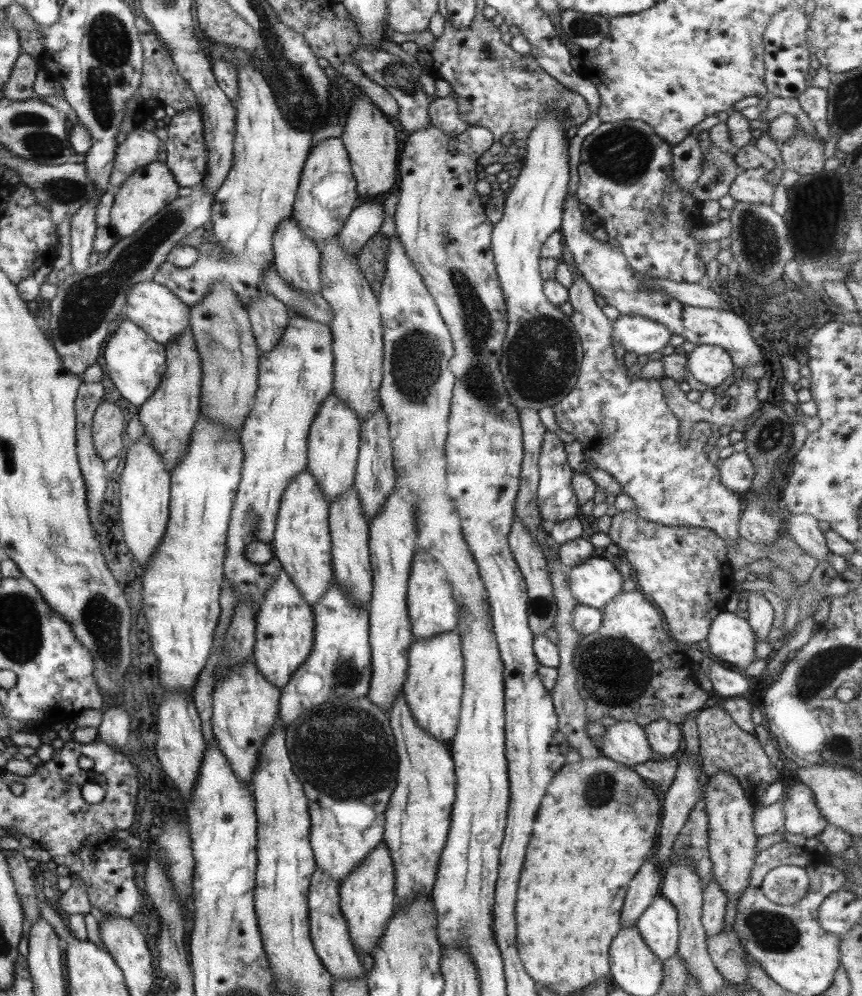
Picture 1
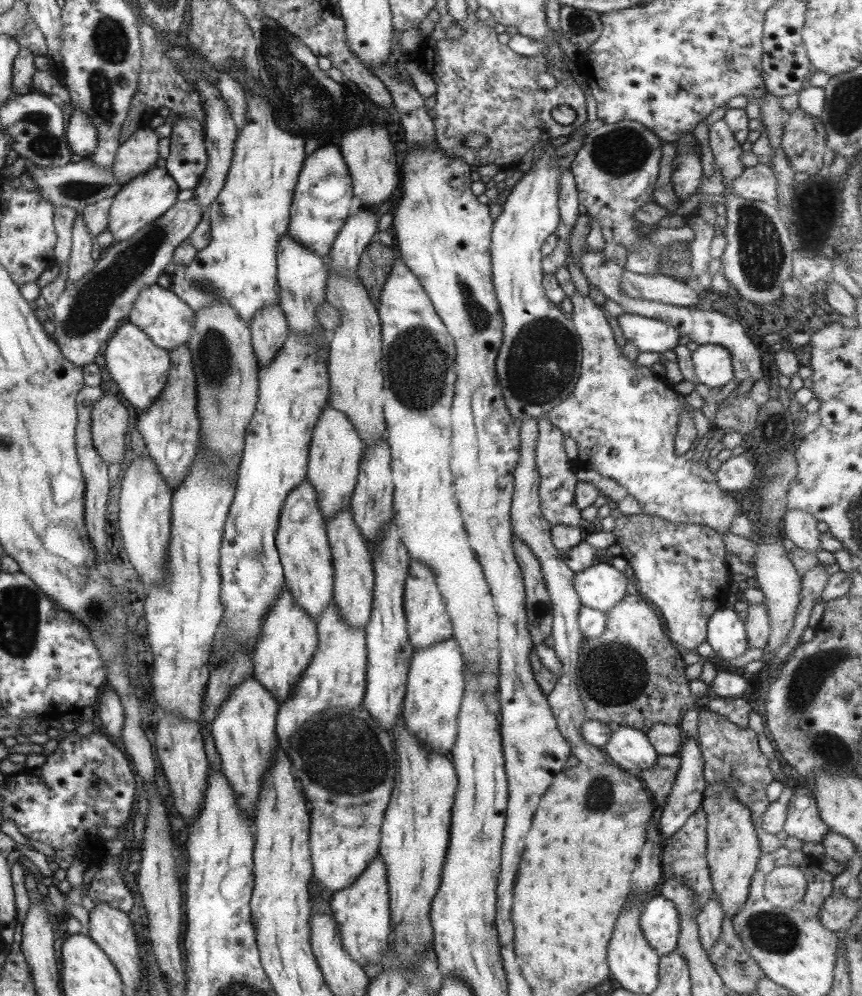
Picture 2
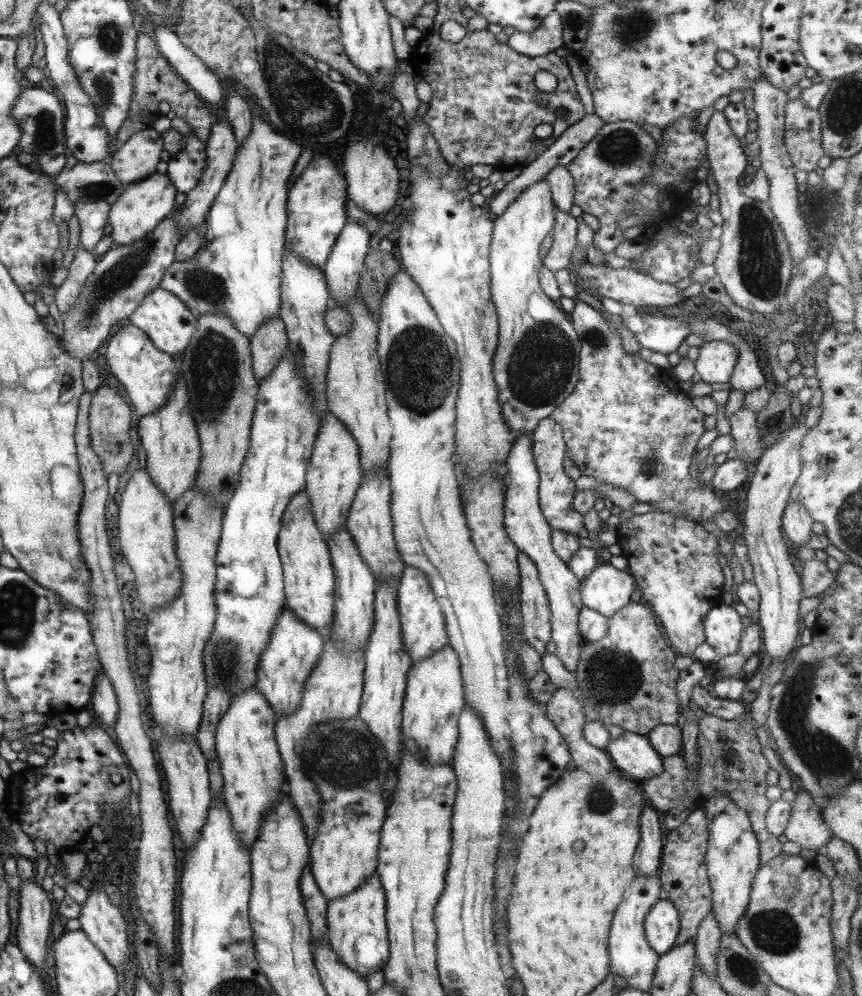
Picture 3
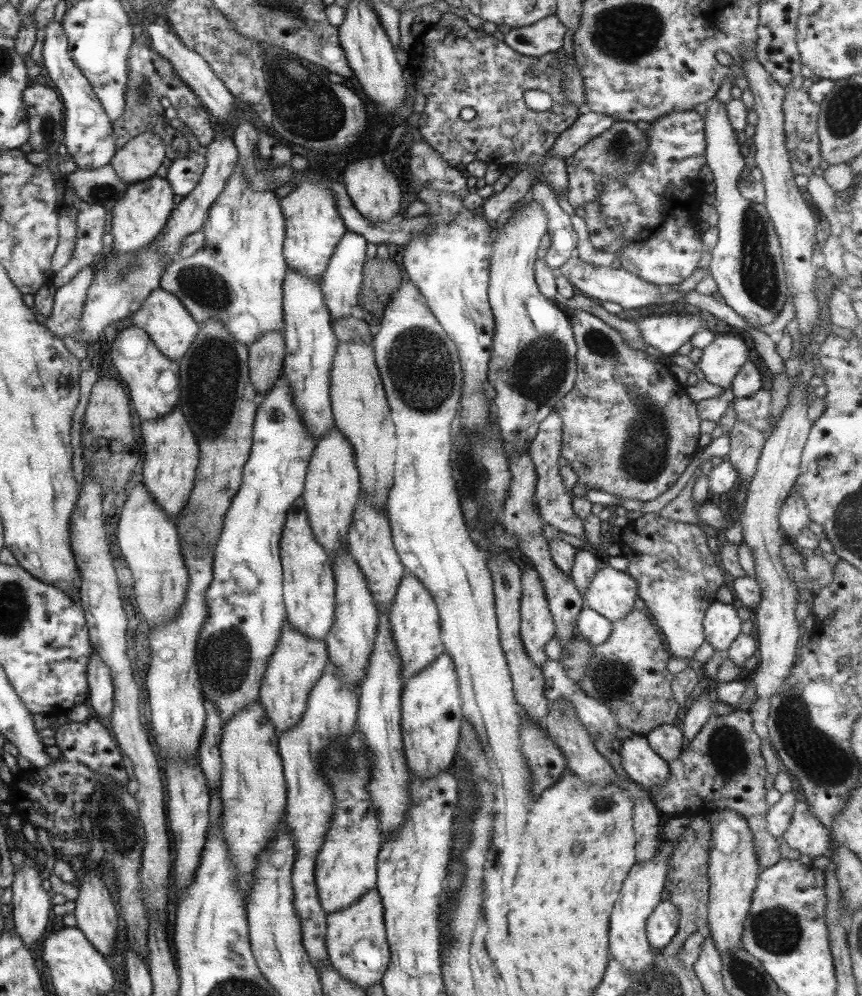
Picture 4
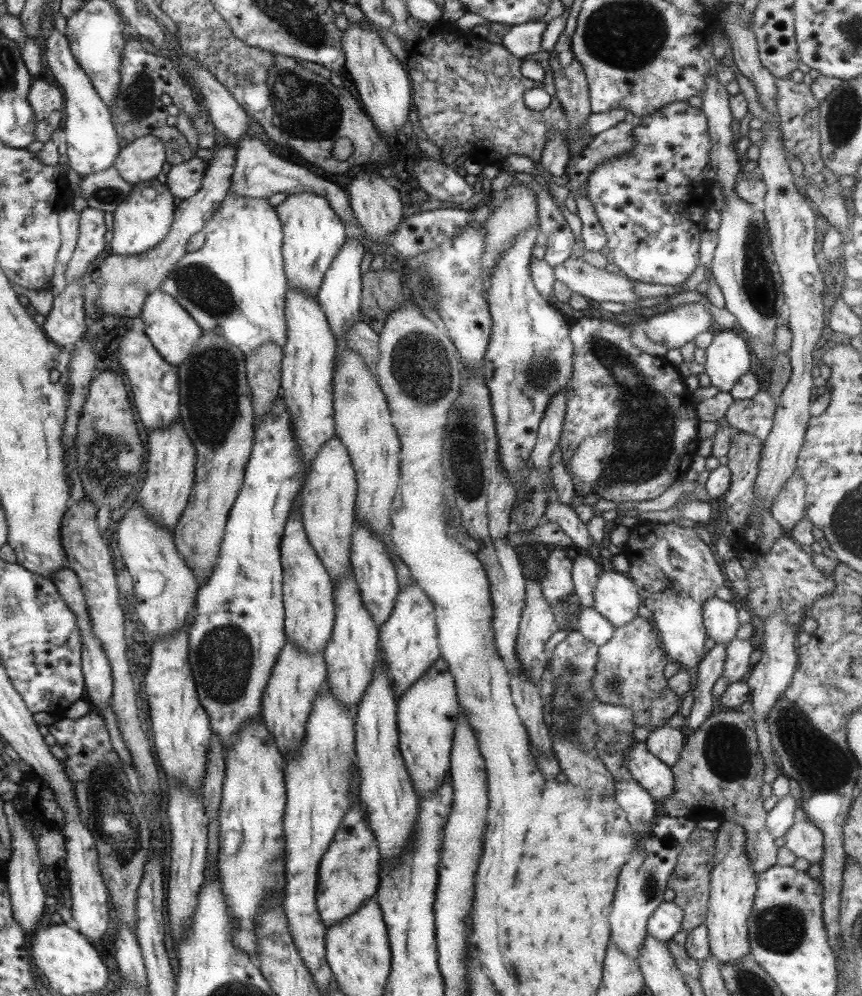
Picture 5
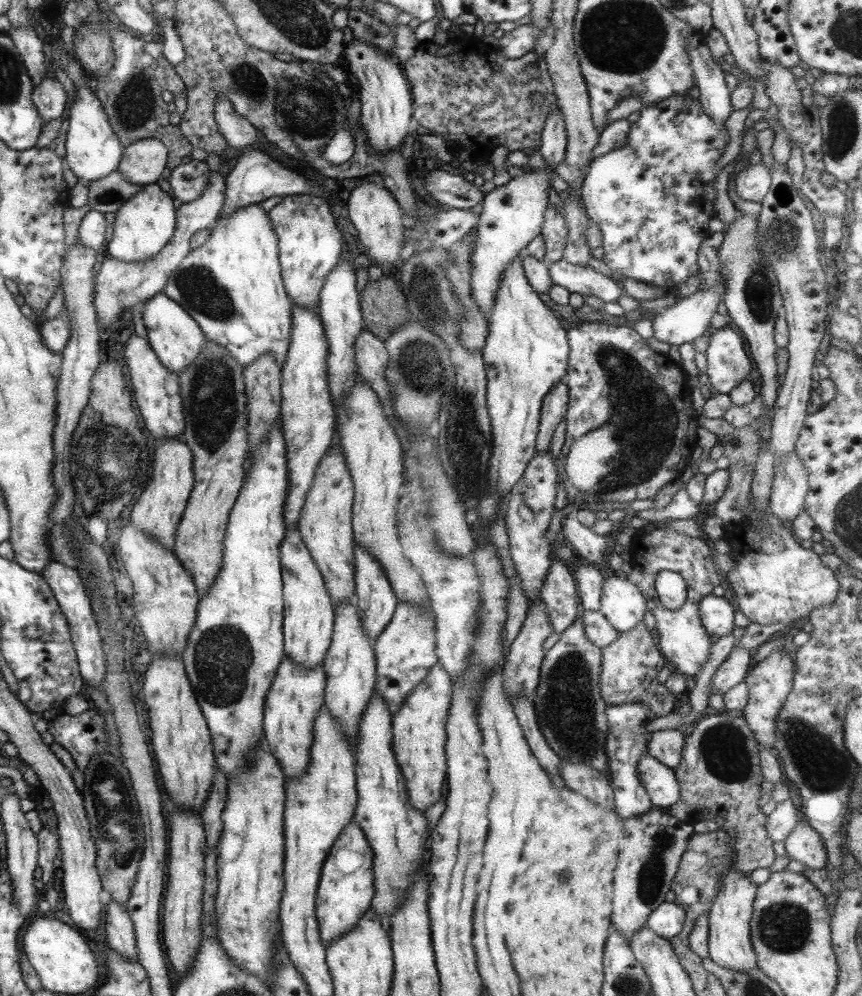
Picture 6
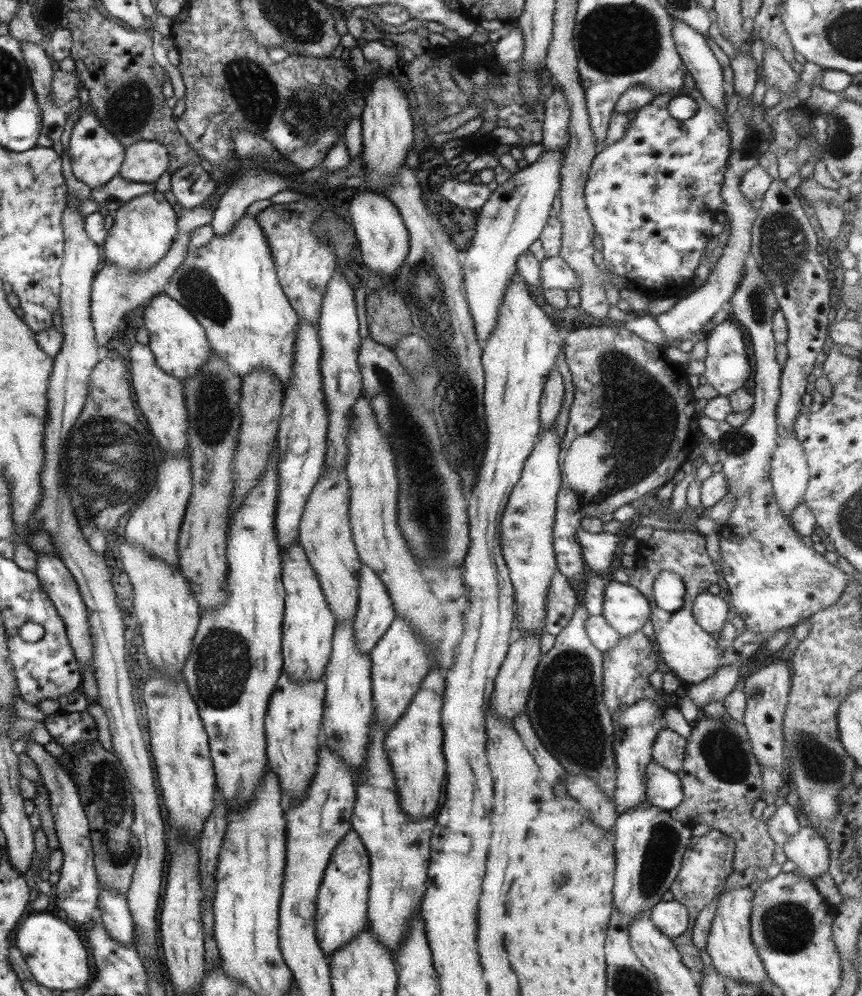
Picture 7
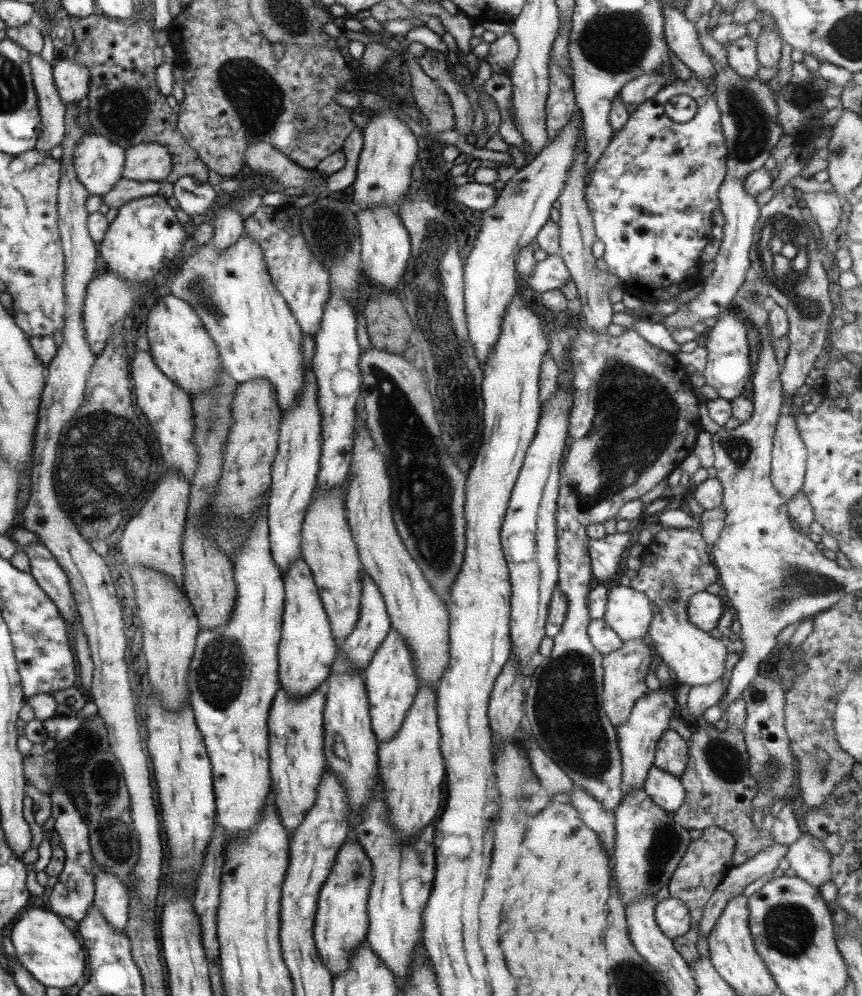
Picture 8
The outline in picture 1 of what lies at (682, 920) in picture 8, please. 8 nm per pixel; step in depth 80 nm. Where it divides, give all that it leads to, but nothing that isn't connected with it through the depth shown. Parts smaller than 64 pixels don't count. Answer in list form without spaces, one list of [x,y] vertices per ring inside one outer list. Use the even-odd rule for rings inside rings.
[[[660,896],[641,911],[634,922],[643,942],[662,962],[676,955],[678,941],[678,922],[675,908]]]

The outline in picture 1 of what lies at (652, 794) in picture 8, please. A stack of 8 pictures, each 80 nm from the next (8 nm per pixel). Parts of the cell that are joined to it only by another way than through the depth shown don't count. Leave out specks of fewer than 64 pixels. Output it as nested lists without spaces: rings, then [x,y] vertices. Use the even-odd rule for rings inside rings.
[[[616,721],[610,727],[604,727],[597,745],[600,755],[631,769],[651,758],[652,750],[644,727],[634,722]]]

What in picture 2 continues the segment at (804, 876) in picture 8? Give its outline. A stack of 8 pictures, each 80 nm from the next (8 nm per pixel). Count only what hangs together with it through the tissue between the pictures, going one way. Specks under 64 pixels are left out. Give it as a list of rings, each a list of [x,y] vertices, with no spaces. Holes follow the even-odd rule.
[[[806,786],[794,789],[782,830],[787,837],[801,840],[801,843],[819,844],[827,835],[828,827],[819,818],[813,793]]]

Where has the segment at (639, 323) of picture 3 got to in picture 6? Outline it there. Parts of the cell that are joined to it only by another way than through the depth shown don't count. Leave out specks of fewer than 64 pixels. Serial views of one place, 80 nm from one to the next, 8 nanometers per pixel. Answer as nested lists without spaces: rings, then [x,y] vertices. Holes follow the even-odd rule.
[[[718,276],[716,281],[717,284],[714,286],[699,289],[695,293],[679,299],[671,306],[658,311],[658,314],[652,320],[652,337],[661,342],[666,342],[669,346],[679,347],[685,342],[693,342],[698,336],[708,333],[710,331],[709,320],[715,314],[715,308],[717,308],[719,302],[722,302],[724,293],[722,278]]]

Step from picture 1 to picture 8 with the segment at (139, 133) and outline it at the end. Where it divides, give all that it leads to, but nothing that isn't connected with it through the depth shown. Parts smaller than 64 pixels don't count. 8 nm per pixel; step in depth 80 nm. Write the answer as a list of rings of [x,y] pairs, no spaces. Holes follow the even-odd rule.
[[[137,143],[124,152],[122,178],[161,183],[171,172],[171,156],[163,144]]]

